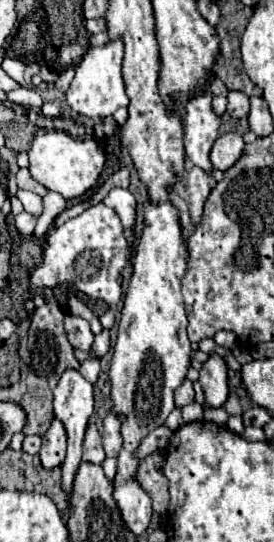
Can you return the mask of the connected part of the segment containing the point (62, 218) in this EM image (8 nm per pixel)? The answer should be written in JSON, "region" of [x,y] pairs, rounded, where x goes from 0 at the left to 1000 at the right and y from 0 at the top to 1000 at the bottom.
{"region":[[[299,371],[259,384],[237,386],[230,391],[215,393],[208,400],[201,400],[201,419],[215,419],[215,415],[226,415],[252,404],[277,400],[281,397],[292,397],[310,386],[325,384],[325,376],[318,371]]]}

